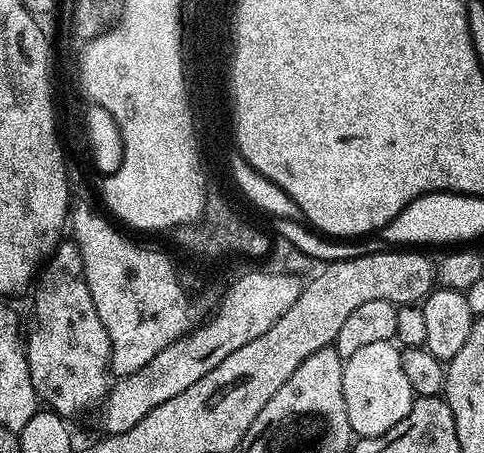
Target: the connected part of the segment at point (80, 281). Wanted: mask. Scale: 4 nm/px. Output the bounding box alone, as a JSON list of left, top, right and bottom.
[23,244,113,418]

